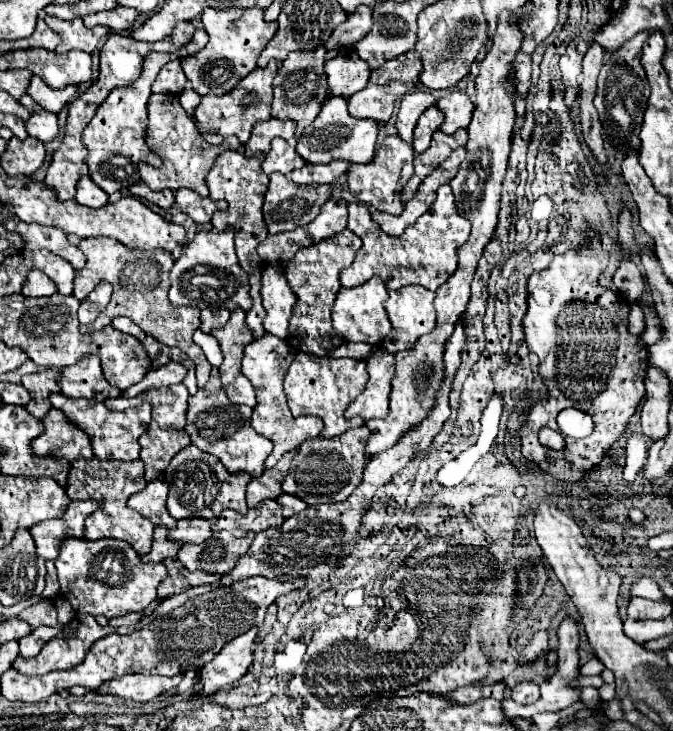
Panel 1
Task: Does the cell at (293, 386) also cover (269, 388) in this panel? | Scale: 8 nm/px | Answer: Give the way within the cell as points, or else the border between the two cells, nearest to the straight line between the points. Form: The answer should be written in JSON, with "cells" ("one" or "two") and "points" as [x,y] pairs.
{"cells":"two","points":[[294,359],[290,368],[288,368],[288,372],[286,372],[285,379],[283,379],[285,401],[287,401],[288,408],[293,414]]}

